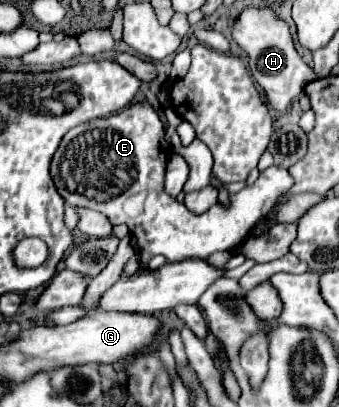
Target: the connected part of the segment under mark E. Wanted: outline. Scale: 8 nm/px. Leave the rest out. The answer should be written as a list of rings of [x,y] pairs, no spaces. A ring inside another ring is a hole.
[[[136,102],[110,118],[98,118],[66,132],[58,150],[52,156],[50,176],[58,194],[64,198],[66,204],[92,208],[106,214],[112,224],[126,224],[130,228],[130,234],[136,236],[138,254],[144,266],[156,254],[162,254],[168,262],[176,262],[178,258],[190,258],[190,256],[208,258],[218,250],[230,250],[230,248],[234,250],[240,242],[246,240],[256,222],[270,212],[278,196],[292,186],[292,178],[286,168],[270,166],[264,172],[260,172],[258,180],[252,186],[246,186],[238,194],[232,194],[230,208],[214,204],[204,214],[192,214],[184,204],[178,204],[162,188],[166,160],[168,160],[168,144],[164,138],[164,124],[160,122],[158,114],[148,102]]]

